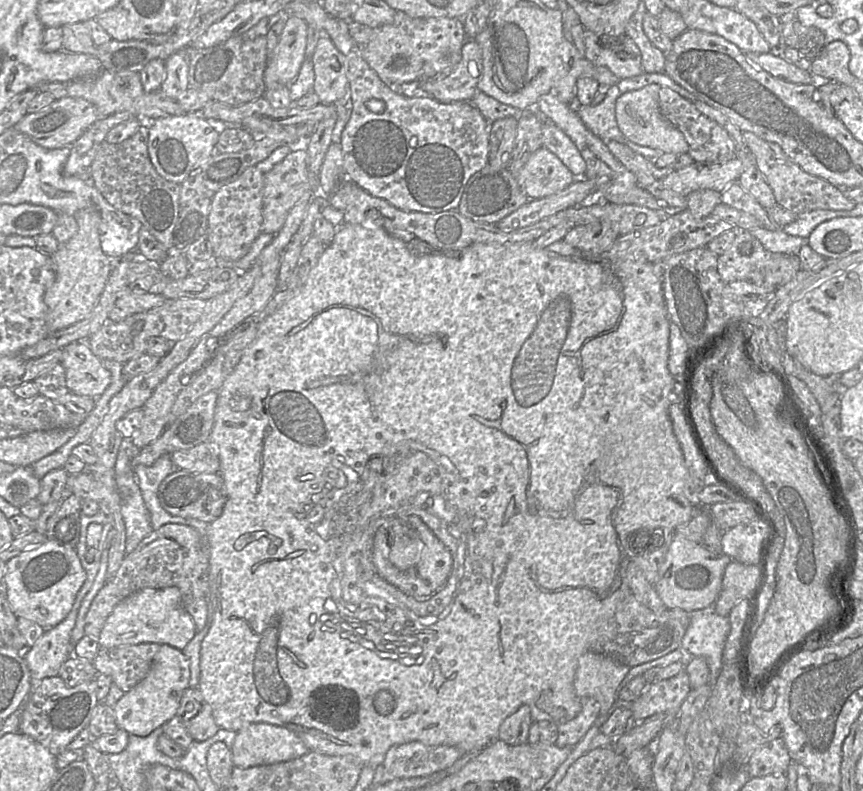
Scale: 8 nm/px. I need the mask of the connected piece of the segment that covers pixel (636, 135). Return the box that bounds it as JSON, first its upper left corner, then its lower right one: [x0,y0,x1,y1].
[615,84,689,153]

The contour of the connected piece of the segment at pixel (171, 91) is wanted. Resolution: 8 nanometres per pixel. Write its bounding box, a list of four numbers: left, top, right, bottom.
[160,48,189,100]

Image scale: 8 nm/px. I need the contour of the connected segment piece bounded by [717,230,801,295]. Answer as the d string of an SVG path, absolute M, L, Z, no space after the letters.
M738 230L731 246L718 256L717 270L725 283L750 281L761 287L767 295L772 295L778 287L793 279L801 270L801 264L798 255L770 252L748 230Z

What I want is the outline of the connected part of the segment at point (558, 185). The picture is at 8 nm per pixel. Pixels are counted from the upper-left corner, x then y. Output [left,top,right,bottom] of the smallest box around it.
[517,146,578,199]

